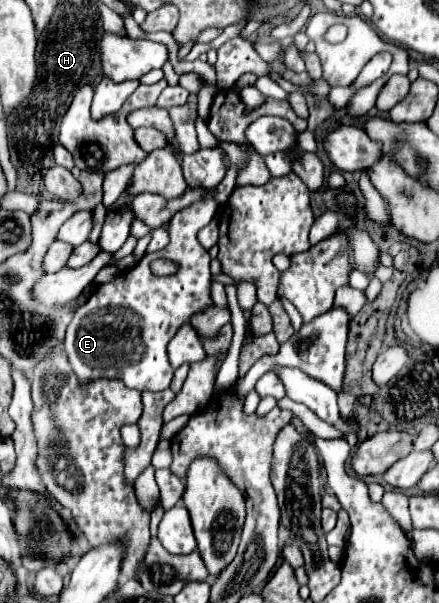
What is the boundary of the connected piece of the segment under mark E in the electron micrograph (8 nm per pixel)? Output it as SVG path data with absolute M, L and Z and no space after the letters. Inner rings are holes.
M203 196L197 204L189 204L189 208L183 208L181 212L177 212L171 222L169 222L169 244L159 250L159 252L151 252L145 254L137 266L133 266L127 272L121 272L113 282L107 284L99 284L95 286L95 290L91 292L89 300L85 302L85 306L81 306L69 328L65 334L65 350L67 350L67 358L71 368L75 370L79 382L81 380L97 380L97 378L119 378L125 382L125 386L135 388L135 390L165 390L171 384L173 378L173 368L167 362L167 344L169 340L175 336L175 332L181 328L181 324L189 322L189 318L197 312L201 312L203 308L211 306L211 296L209 296L209 284L211 284L211 270L209 270L209 252L199 244L197 240L197 232L201 228L205 228L211 218L215 216L219 204L217 200ZM159 256L171 256L173 262L179 262L179 272L173 276L155 276L149 268L149 264L153 260L157 260Z

